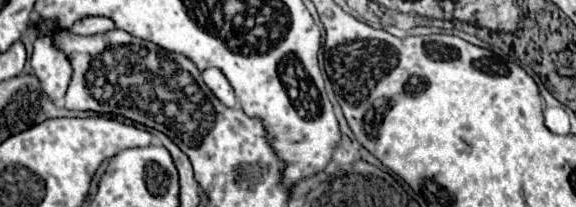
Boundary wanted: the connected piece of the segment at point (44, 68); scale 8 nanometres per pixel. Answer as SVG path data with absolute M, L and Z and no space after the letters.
M41 34L33 44L31 68L41 82L43 92L51 98L63 98L71 80L71 64L67 56L53 44L49 34Z

